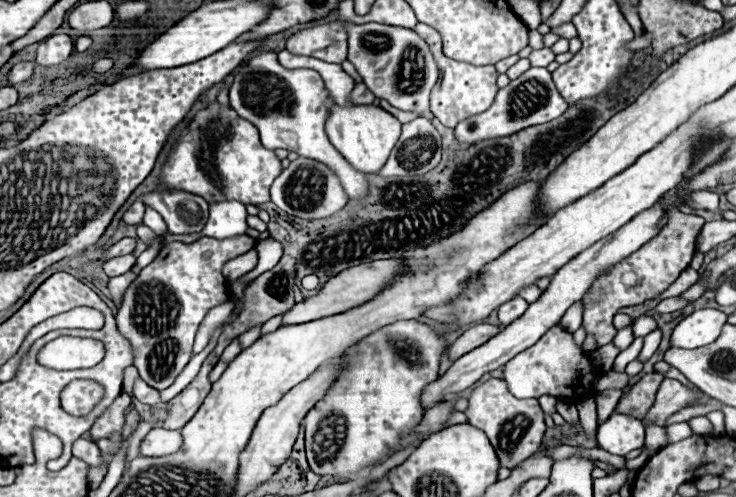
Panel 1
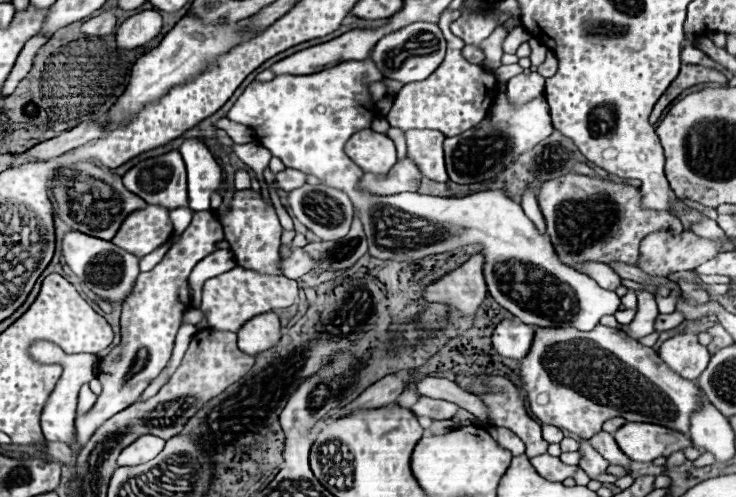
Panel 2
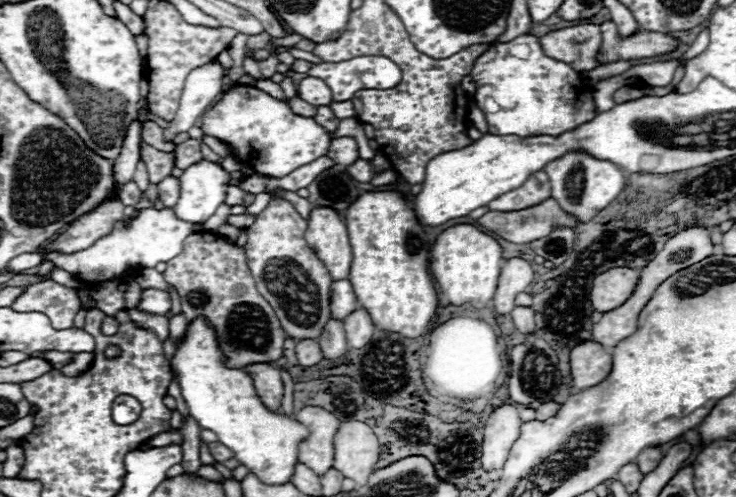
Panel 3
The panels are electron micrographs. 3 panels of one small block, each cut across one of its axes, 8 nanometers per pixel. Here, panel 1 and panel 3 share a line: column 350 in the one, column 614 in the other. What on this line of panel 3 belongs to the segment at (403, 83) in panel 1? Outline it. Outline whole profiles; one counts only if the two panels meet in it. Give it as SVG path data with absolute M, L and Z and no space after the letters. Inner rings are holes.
M614 22L600 24L602 28L602 46L598 50L596 60L600 64L610 64L618 60L644 60L644 58L660 58L672 54L680 40L662 32L636 32L628 38L620 38Z

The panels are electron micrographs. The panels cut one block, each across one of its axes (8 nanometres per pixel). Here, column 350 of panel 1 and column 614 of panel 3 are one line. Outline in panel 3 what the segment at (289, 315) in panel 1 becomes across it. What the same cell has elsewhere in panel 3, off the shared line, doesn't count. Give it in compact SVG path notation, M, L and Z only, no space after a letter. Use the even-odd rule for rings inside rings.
M610 268L594 278L594 286L590 292L592 308L598 312L610 312L618 308L630 294L634 292L634 286L638 284L638 272L632 268Z

